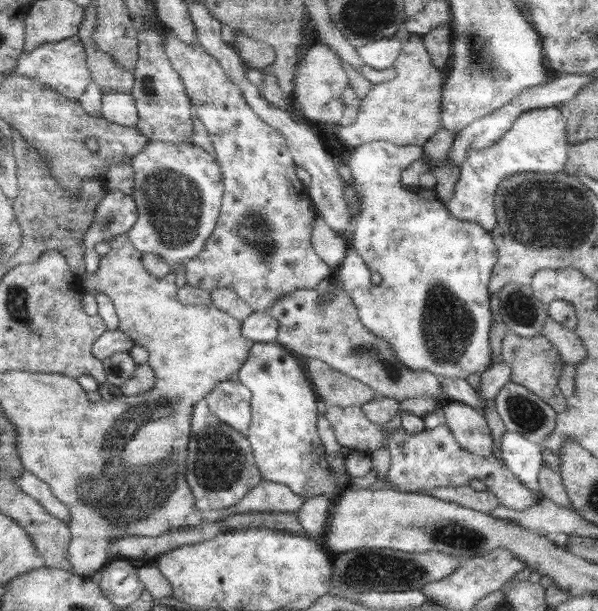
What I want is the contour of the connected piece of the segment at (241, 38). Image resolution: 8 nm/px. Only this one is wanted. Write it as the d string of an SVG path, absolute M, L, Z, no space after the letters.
M236 32L234 39L235 41L229 44L238 51L248 68L264 69L276 60L275 50L267 42L253 39L239 32Z

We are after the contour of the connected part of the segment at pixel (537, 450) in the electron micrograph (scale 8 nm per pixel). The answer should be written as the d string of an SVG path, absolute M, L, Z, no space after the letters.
M507 431L502 436L502 458L515 478L526 489L532 490L534 496L542 498L538 481L543 464L541 445L530 442L522 434Z

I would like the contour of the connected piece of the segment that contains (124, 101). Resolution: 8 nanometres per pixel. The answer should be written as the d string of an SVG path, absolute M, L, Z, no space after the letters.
M118 91L103 93L102 117L120 126L136 127L138 111L132 95Z

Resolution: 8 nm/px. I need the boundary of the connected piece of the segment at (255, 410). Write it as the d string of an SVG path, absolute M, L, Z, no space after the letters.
M277 343L252 346L236 379L251 390L251 423L246 432L261 479L285 485L304 501L324 493L330 504L342 493L330 480L330 465L316 428L317 393L291 352Z

